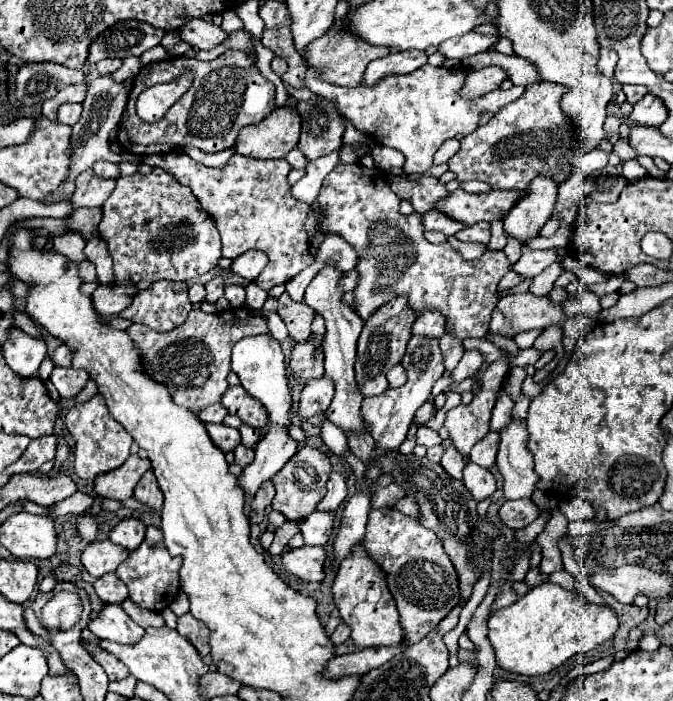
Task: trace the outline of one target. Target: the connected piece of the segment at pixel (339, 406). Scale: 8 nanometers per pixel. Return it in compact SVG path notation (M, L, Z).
M335 267L321 269L313 277L313 281L307 285L305 303L309 307L313 307L319 315L323 315L325 327L327 327L325 341L323 341L323 347L325 347L325 375L327 375L327 379L333 381L335 395L333 395L333 401L331 401L329 409L325 411L325 415L343 433L361 435L361 433L369 433L369 427L365 427L365 419L361 419L361 401L363 401L363 395L359 393L359 389L355 385L353 365L355 365L355 345L357 345L357 339L359 339L363 323L361 323L359 315L349 305L341 303L341 295L343 293L341 293L341 289L337 285L339 279L341 279L341 275L343 275L343 271L339 271Z

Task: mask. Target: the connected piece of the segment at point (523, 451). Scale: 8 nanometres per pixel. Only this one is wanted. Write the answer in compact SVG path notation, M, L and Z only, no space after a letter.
M511 421L501 433L501 445L497 453L497 465L505 479L505 499L531 499L537 489L537 475L533 471L533 455L525 447L527 429L525 421Z

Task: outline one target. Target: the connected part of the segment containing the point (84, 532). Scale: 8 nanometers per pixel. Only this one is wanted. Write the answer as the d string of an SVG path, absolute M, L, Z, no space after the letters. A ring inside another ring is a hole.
M85 513L85 515L79 515L77 517L77 531L79 535L87 541L87 543L93 543L97 539L97 521Z

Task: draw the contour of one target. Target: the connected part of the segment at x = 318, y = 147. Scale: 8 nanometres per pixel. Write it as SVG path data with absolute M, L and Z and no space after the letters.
M317 97L315 101L299 101L297 111L303 119L303 131L297 149L307 161L341 149L345 127L331 101L323 97Z

